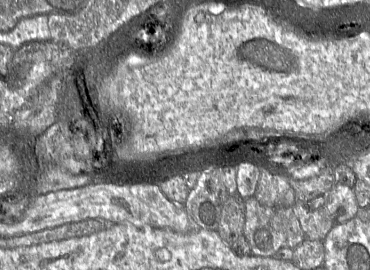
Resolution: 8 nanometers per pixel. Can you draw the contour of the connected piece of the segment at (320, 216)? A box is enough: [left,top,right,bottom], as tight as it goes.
[293,201,336,241]

